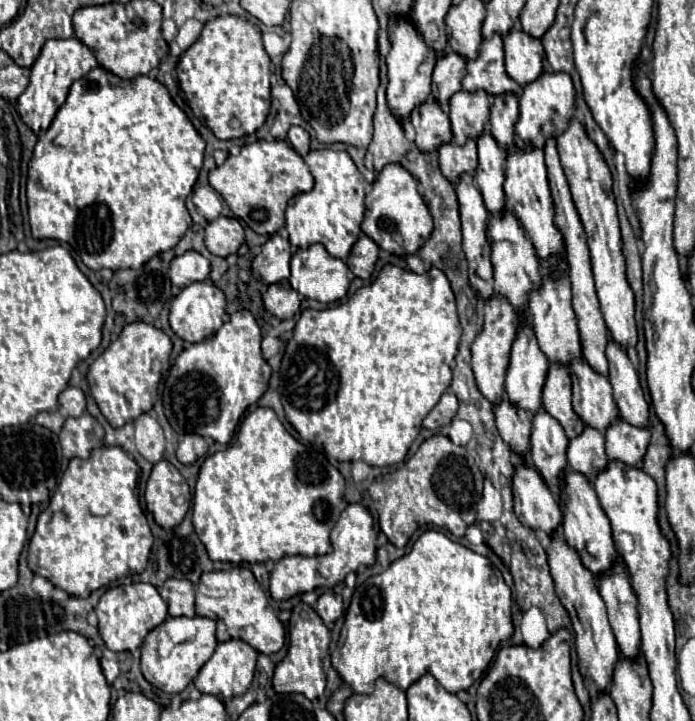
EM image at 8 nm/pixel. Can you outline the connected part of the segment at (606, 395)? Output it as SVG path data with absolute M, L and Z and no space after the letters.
M585 359L573 361L569 373L573 379L575 413L585 425L593 425L593 429L601 429L601 433L605 433L609 421L619 417L607 377L595 373Z

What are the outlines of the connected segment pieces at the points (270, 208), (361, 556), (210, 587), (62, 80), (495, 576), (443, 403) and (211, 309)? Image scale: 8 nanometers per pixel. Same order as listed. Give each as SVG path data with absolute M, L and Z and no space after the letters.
M257 141L257 143L241 147L241 151L237 155L229 155L223 165L215 167L209 173L209 183L225 199L225 203L235 213L235 217L245 221L259 235L273 235L273 233L277 233L285 225L287 201L293 195L297 195L297 193L313 189L313 177L309 173L309 167L293 151L293 147L287 141Z
M361 503L349 505L341 513L337 525L331 531L333 551L329 555L319 555L319 557L293 555L293 557L283 557L275 563L275 569L271 571L271 585L269 585L271 597L277 601L287 601L295 595L309 593L317 587L335 587L347 577L347 573L357 571L357 567L361 565L371 567L375 563L375 549L377 549L375 541L377 541L377 533L373 529L371 513Z
M233 567L229 571L203 573L195 599L197 615L209 617L217 623L217 641L241 639L263 655L273 655L285 645L285 629L267 601L263 587L257 583L249 567Z
M49 39L43 49L39 59L31 67L31 83L25 89L25 93L17 99L17 113L21 115L23 123L35 131L35 135L45 133L49 129L57 109L65 103L69 87L73 81L85 77L89 69L97 67L97 59L89 47L85 47L79 39Z
M429 529L415 541L411 553L393 561L387 571L369 577L355 589L331 663L341 679L361 695L373 693L375 679L379 677L407 691L425 673L431 673L449 693L467 691L483 677L501 641L514 633L511 603L511 589L489 559L451 541L441 531Z
M445 393L443 397L441 397L441 401L433 407L433 411L425 417L425 421L423 421L423 427L425 429L431 429L431 431L437 431L439 427L443 427L443 425L449 425L451 423L451 419L455 417L455 413L457 413L457 397L453 395L453 393Z
M199 281L191 283L189 287L181 289L181 293L173 299L171 311L169 311L169 323L177 337L181 337L187 343L201 343L207 337L213 337L217 329L223 325L225 315L225 295L221 289L217 289L213 283Z

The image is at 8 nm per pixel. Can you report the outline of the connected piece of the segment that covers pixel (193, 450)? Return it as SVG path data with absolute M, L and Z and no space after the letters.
M185 435L177 447L177 459L181 463L195 463L197 457L207 453L207 441L201 435Z

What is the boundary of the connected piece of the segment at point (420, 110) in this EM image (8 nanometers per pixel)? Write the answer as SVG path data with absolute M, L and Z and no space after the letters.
M429 99L423 105L415 107L411 113L411 123L417 131L415 145L423 153L437 151L441 145L447 145L453 139L449 117L437 101Z

